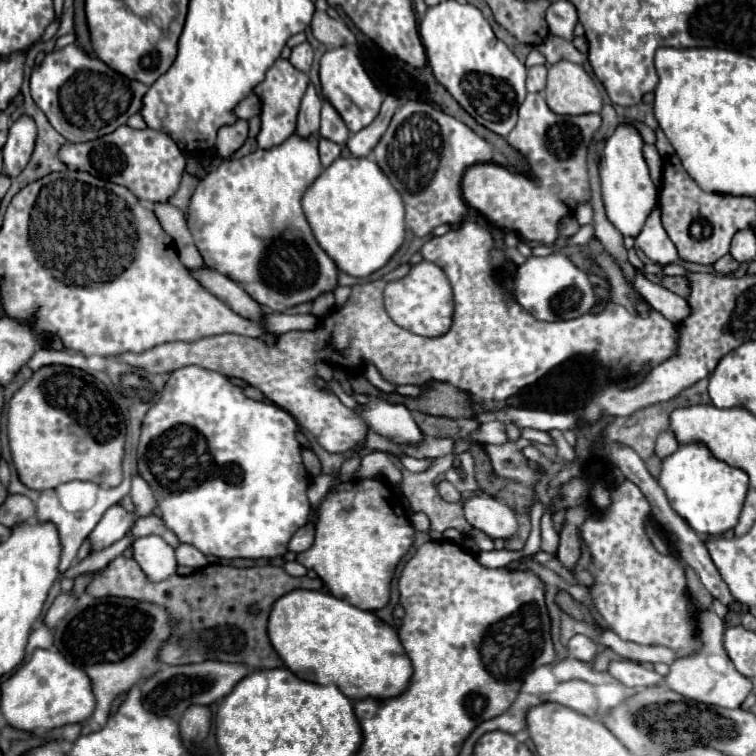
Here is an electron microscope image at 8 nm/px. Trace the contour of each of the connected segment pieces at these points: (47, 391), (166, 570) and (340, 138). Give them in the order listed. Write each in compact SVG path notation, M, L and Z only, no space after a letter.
M47 365L33 371L31 379L11 397L7 419L13 463L21 483L29 489L45 491L75 479L93 481L103 487L115 487L123 479L121 461L125 445L125 421L111 401L107 387L93 375L65 365Z
M157 535L139 537L133 541L133 559L151 577L151 581L163 581L163 577L177 573L177 561L173 547Z
M325 99L323 109L321 109L321 129L319 135L325 139L331 139L335 143L345 143L349 139L349 129L343 123L341 115L335 111L335 107Z

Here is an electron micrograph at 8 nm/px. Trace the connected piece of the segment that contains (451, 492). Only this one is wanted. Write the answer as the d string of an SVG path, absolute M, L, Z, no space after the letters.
M449 481L437 483L437 491L439 491L439 495L441 495L445 501L461 501L459 491L457 491Z

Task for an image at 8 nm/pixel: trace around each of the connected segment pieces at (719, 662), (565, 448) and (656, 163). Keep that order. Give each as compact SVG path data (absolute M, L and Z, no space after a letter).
M703 611L701 621L699 621L699 633L703 635L705 647L691 655L691 657L681 657L671 665L669 675L665 677L665 685L683 697L691 697L693 701L705 703L705 705L717 705L717 707L727 707L727 709L737 709L745 697L751 693L753 683L745 675L741 675L735 665L731 665L731 659L727 657L725 649L721 647L721 631L723 625L719 623L709 623L707 615L715 615L713 611Z
M551 431L551 437L555 439L555 445L557 445L557 449L559 449L559 459L561 459L563 463L571 463L571 461L575 461L575 451L573 451L573 447L565 441L563 433L559 433L559 431Z
M645 145L645 147L643 147L643 155L645 155L645 161L647 161L647 165L649 165L651 179L653 179L655 187L661 189L661 183L663 183L663 161L661 161L655 145Z

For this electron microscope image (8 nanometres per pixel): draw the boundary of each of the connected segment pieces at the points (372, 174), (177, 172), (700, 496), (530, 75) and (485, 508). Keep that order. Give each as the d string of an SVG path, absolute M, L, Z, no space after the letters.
M339 157L307 187L303 195L303 211L323 251L337 267L353 277L369 277L381 269L405 241L405 209L399 193L387 181L387 175L369 157Z
M121 125L115 133L107 137L99 137L87 143L65 143L59 149L59 161L63 161L69 169L87 171L93 177L123 185L135 193L141 201L149 203L167 203L169 197L179 189L181 177L187 167L187 159L179 145L171 139L171 135L155 129L131 129L129 125Z
M705 443L679 445L675 453L663 459L659 485L667 493L671 507L701 535L721 535L737 525L747 489L749 477L745 471L719 461Z
M545 65L529 67L529 71L527 71L527 91L533 91L533 93L543 91L545 89L545 77L547 77Z
M471 495L463 501L465 519L493 539L509 539L517 533L515 513L509 505L491 495Z

